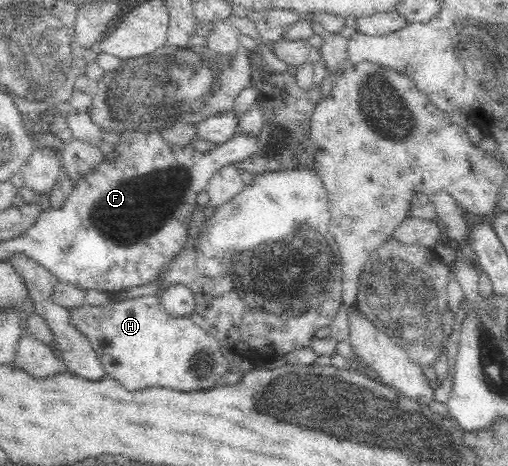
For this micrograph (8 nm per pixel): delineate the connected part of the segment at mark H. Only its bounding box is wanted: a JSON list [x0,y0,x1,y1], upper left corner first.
[67,295,227,391]

